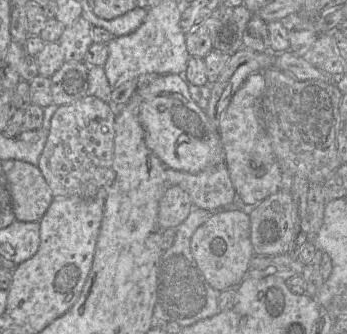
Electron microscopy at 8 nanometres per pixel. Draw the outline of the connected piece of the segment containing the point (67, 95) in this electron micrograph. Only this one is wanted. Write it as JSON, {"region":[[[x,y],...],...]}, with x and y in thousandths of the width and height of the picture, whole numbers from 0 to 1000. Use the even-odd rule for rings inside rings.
{"region":[[[239,183],[187,186],[179,201],[144,231],[153,311],[164,317],[190,314],[256,284],[259,198],[274,195],[251,195],[251,189]]]}

